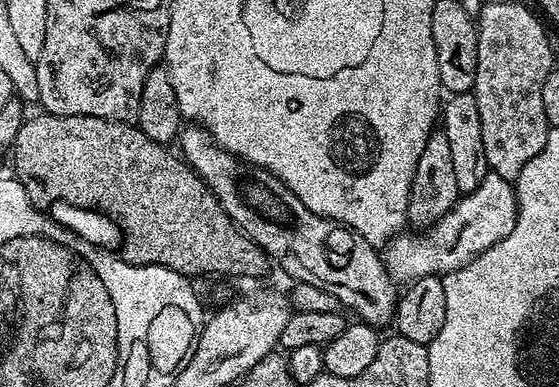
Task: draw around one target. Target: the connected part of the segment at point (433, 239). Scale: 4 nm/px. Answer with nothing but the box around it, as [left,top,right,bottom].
[384,171,518,282]

